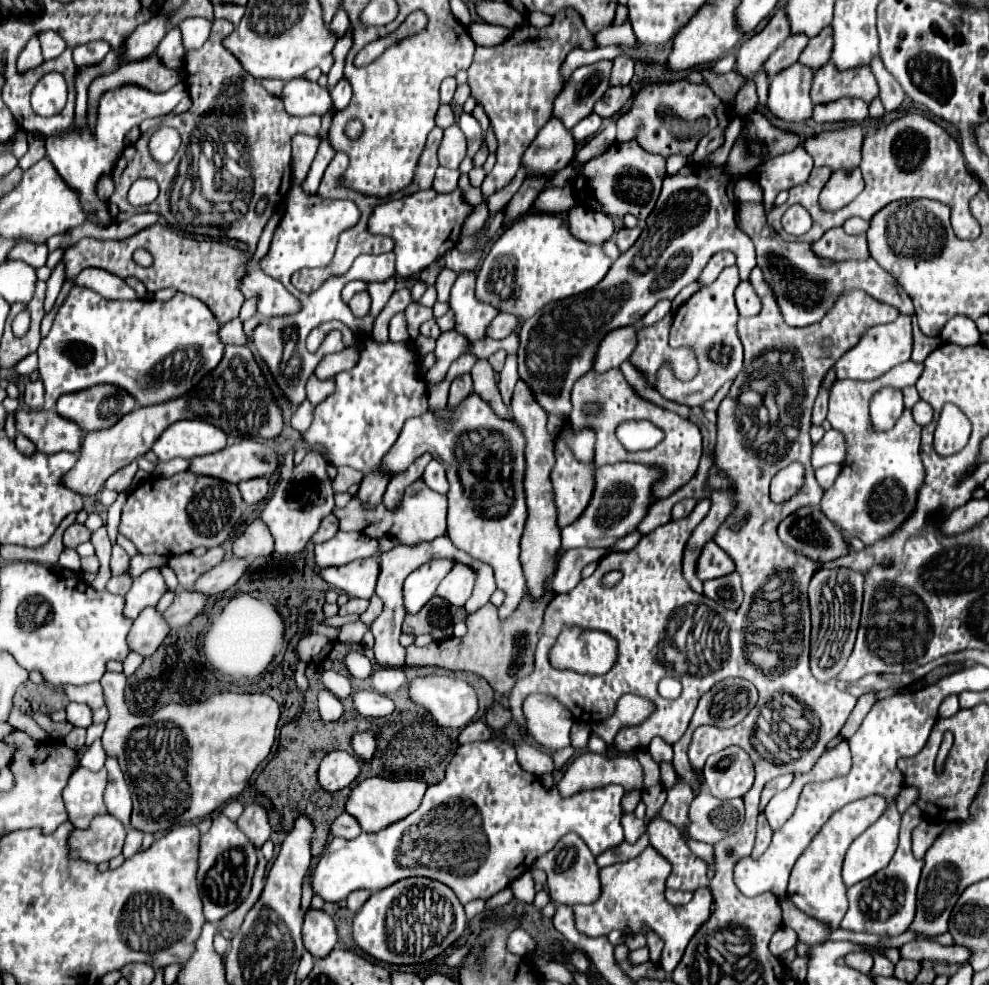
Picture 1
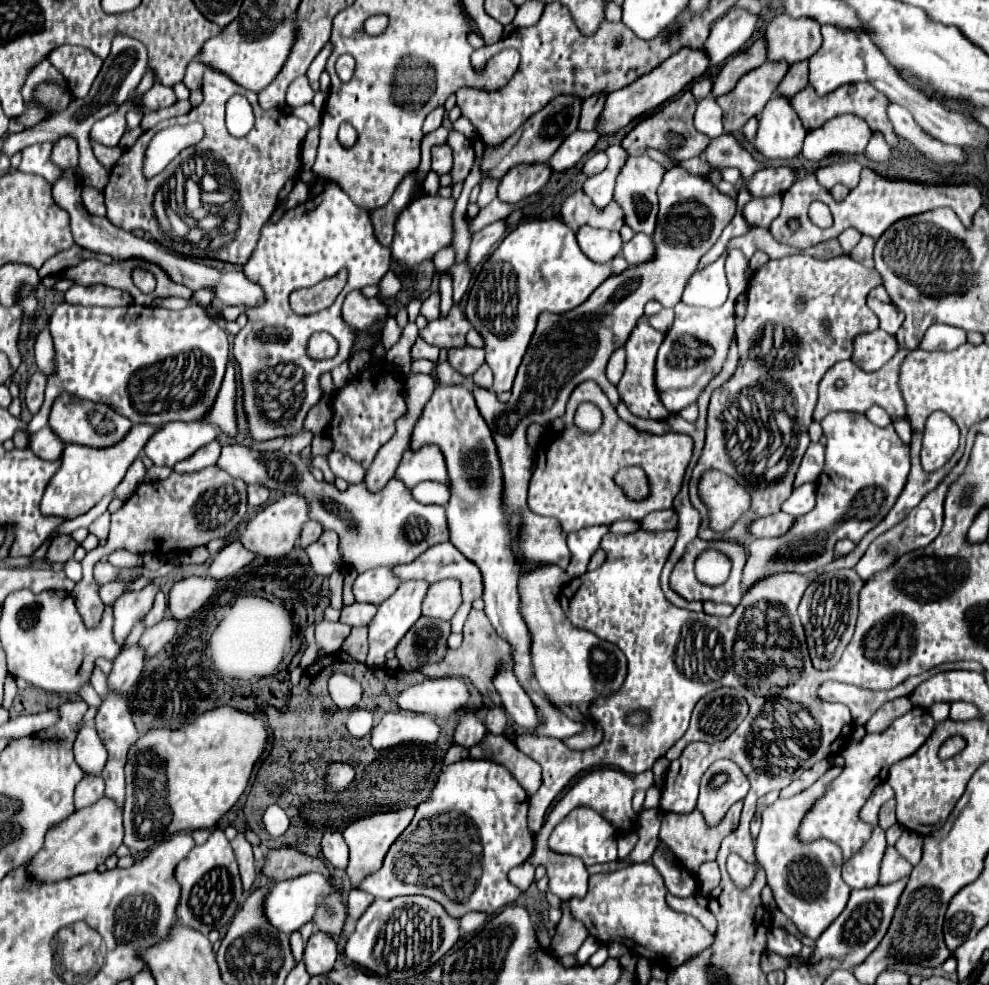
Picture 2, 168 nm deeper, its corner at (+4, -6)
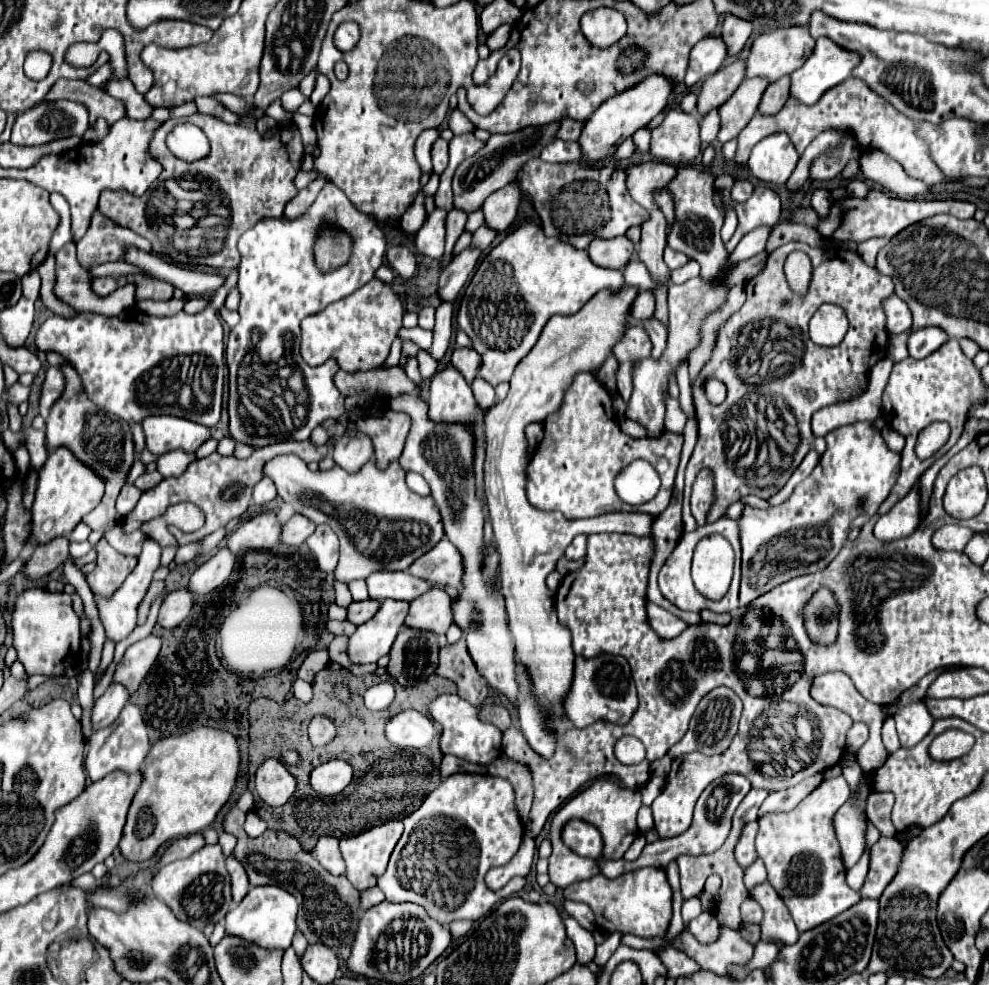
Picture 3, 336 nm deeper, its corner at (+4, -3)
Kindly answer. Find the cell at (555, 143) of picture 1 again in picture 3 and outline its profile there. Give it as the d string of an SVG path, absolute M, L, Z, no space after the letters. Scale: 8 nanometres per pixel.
M508 183L506 187L494 191L482 205L484 225L498 233L506 231L518 213L520 199L522 199L522 195L520 195L520 189L516 183Z

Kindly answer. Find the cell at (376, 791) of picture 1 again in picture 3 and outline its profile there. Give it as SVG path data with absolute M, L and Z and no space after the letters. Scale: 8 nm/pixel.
M388 821L384 825L372 827L368 831L360 833L360 835L354 835L354 837L348 837L348 839L340 841L340 853L346 861L346 877L358 891L370 889L378 883L378 879L386 871L390 853L396 847L400 835L402 835L402 821Z

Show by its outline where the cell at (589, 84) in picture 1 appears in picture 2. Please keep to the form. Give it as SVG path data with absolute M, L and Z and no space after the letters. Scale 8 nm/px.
M556 96L550 104L546 104L546 108L542 108L542 112L530 116L530 120L506 142L502 142L496 148L486 146L482 158L482 178L484 176L502 178L512 166L518 166L522 162L532 164L532 162L550 160L550 156L558 150L564 138L570 136L574 130L578 130L580 112L582 112L582 100L578 100L578 96Z

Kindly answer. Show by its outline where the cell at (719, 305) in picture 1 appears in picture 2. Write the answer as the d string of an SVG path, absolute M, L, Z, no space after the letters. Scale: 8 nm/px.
M734 250L726 258L726 278L730 286L728 300L716 308L716 310L702 310L692 308L680 302L674 312L674 324L666 332L666 338L658 350L656 358L656 388L660 394L660 400L664 402L666 410L670 414L678 414L686 406L698 402L698 396L706 390L710 380L722 372L722 366L726 362L732 336L734 336L734 304L736 298L746 290L746 266L748 260L742 252Z

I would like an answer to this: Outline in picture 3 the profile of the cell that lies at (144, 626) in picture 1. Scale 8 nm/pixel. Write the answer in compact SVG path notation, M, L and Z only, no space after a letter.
M112 683L106 689L106 693L96 701L96 705L92 709L92 717L90 717L92 733L96 733L98 729L110 727L116 721L116 717L120 715L120 711L126 705L126 701L128 701L126 687L122 687L118 683Z

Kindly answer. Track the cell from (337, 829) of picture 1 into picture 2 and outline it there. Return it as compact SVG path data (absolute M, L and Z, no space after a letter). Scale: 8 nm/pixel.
M326 832L322 838L322 854L334 866L344 870L348 866L348 848L342 832Z

